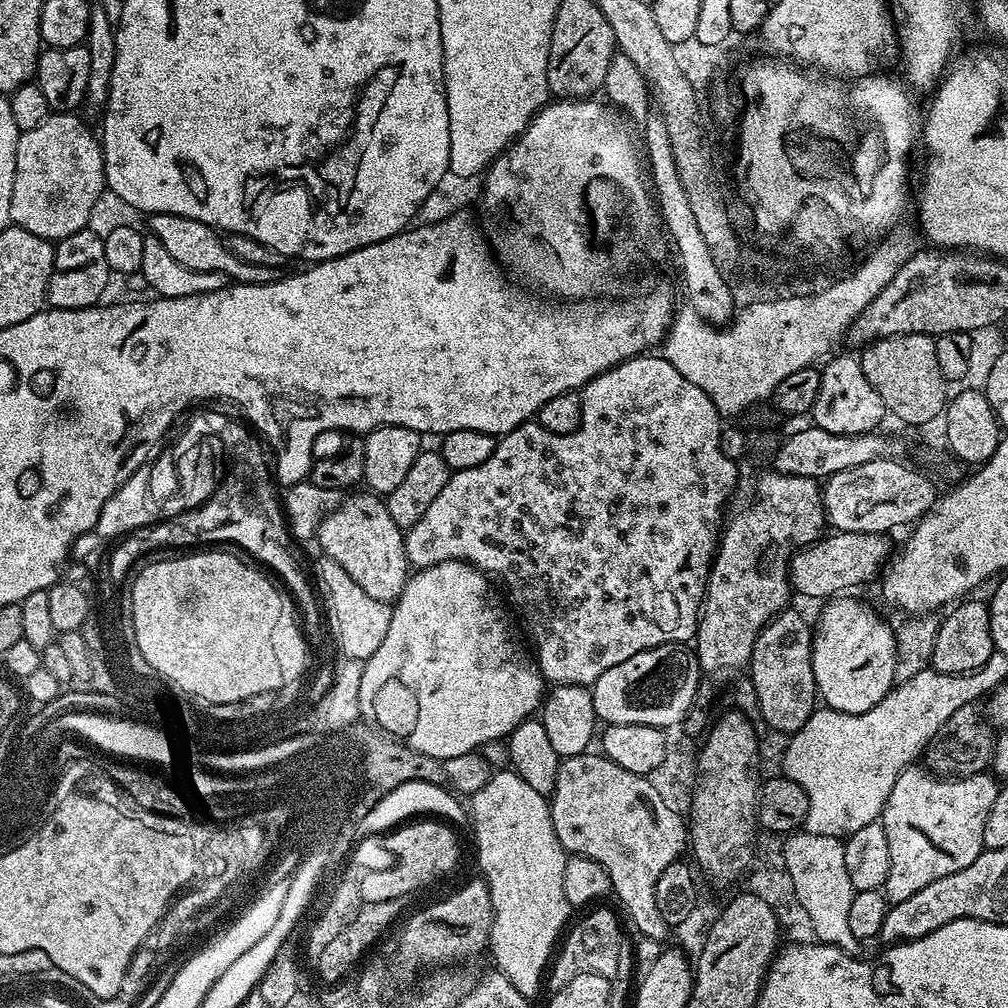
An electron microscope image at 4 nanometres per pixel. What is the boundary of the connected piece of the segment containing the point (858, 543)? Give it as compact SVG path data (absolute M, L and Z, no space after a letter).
M833 531L816 543L799 548L792 555L792 559L788 561L788 583L792 585L793 593L801 592L812 600L820 600L819 602L856 590L852 588L866 583L872 575L875 577L885 561L893 555L892 538L883 532Z

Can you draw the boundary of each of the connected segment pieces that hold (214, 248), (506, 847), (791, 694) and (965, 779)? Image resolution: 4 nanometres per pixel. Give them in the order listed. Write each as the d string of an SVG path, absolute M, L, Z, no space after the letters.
M154 212L147 217L147 231L162 246L166 246L166 251L182 266L195 272L218 272L229 281L237 284L265 284L277 279L277 269L270 266L254 265L251 262L243 261L234 254L229 245L222 239L221 233L217 229L211 228L206 222L198 222L194 218L182 218L182 214L170 214L169 212Z
M493 771L486 784L470 796L470 802L470 829L476 835L476 856L492 903L488 948L510 986L518 994L535 998L540 988L542 992L546 969L569 923L570 905L562 890L568 856L554 834L549 801L517 772Z
M785 610L763 628L754 642L750 679L757 692L760 718L765 720L772 732L791 734L798 731L806 726L818 707L818 693L812 669L813 631L813 625L804 621L802 613Z
M913 766L898 774L882 817L886 842L890 842L890 874L886 874L882 889L889 905L906 902L922 886L930 886L946 874L966 870L985 851L982 830L986 830L986 817L997 791L997 777L984 772L941 778L927 767Z

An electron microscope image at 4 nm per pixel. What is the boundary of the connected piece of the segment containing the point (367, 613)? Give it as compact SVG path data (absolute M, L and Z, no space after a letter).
M321 555L320 561L310 568L310 576L318 593L319 603L326 613L326 628L331 639L340 647L340 656L345 660L363 662L371 658L374 650L382 646L382 638L386 638L386 630L390 630L392 604L370 598L365 590L354 582L346 570L330 557Z

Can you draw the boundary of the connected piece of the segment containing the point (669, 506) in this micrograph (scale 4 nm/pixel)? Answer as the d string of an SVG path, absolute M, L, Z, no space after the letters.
M641 354L624 360L610 370L600 372L580 392L582 402L582 422L578 430L570 434L550 434L535 422L520 424L512 432L506 432L496 442L496 449L482 466L470 470L453 472L442 486L438 498L422 514L422 519L414 522L412 528L403 533L405 554L413 569L429 568L438 562L464 560L479 568L489 577L501 580L508 587L508 596L516 603L532 640L536 643L535 663L540 665L540 673L549 685L582 684L591 686L610 666L634 658L642 650L650 650L663 644L684 644L691 641L700 622L700 609L704 602L704 591L708 572L712 569L712 559L716 557L716 546L720 543L722 525L726 519L726 509L733 499L736 479L740 472L737 461L726 458L720 445L722 414L714 402L694 382L682 378L674 366L660 354Z

